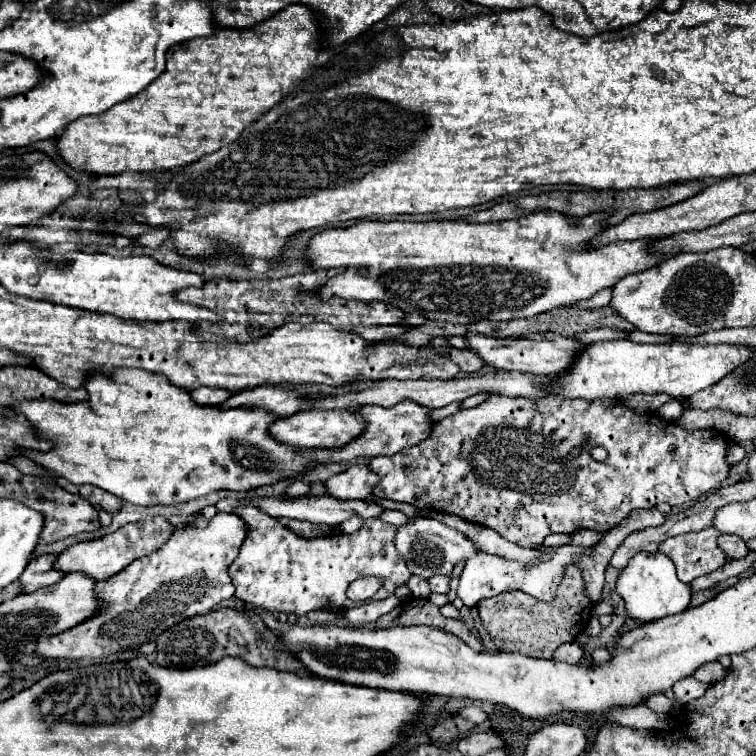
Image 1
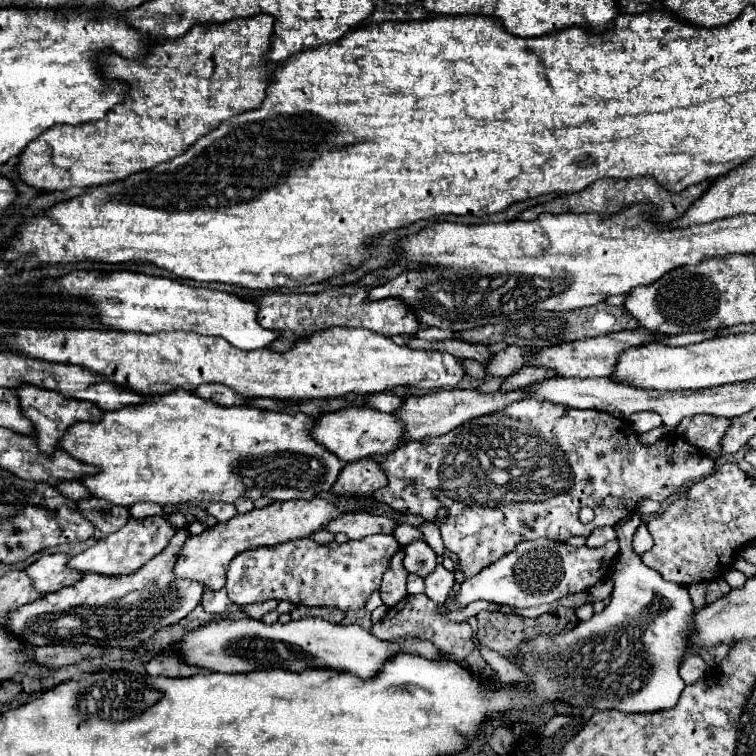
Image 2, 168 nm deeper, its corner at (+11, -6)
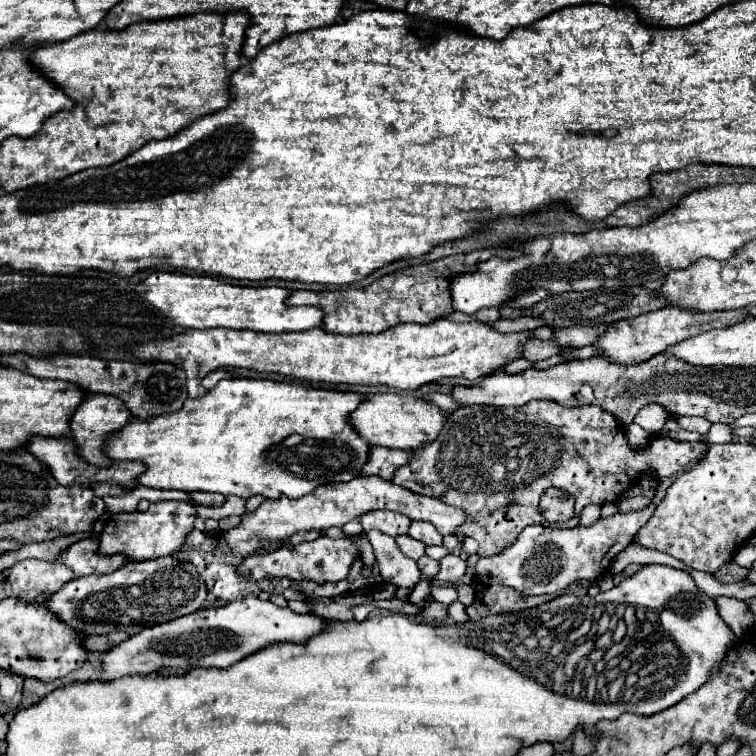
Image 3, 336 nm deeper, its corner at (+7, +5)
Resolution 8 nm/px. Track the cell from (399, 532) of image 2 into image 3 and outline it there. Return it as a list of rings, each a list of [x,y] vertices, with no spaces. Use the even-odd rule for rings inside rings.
[[[413,522],[409,528],[409,536],[431,546],[431,544],[443,544],[443,536],[433,528],[429,522]]]

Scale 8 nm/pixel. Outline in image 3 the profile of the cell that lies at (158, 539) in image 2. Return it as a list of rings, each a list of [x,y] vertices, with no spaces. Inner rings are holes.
[[[153,502],[147,512],[115,514],[99,536],[99,554],[127,554],[133,560],[153,560],[179,552],[187,534],[193,530],[197,512],[187,502]]]

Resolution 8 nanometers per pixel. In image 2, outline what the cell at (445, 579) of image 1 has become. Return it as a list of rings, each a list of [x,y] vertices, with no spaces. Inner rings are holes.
[[[437,565],[435,571],[425,579],[425,595],[435,601],[435,603],[443,603],[453,587],[455,579],[453,579],[453,573],[447,571],[443,565]]]

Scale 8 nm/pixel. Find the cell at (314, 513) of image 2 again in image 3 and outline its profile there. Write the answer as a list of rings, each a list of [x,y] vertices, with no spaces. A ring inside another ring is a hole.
[[[359,476],[351,482],[341,484],[323,484],[315,488],[311,494],[305,494],[297,500],[281,498],[281,500],[265,500],[255,512],[245,514],[241,518],[241,524],[233,530],[225,532],[225,540],[229,542],[231,550],[243,556],[251,556],[263,540],[283,540],[289,538],[301,530],[327,530],[329,526],[343,526],[353,518],[359,518],[373,510],[393,510],[409,516],[411,520],[425,520],[431,522],[439,534],[455,534],[455,530],[469,520],[467,512],[461,512],[461,508],[453,508],[437,498],[419,496],[415,492],[409,492],[389,480],[381,480],[377,476]]]

